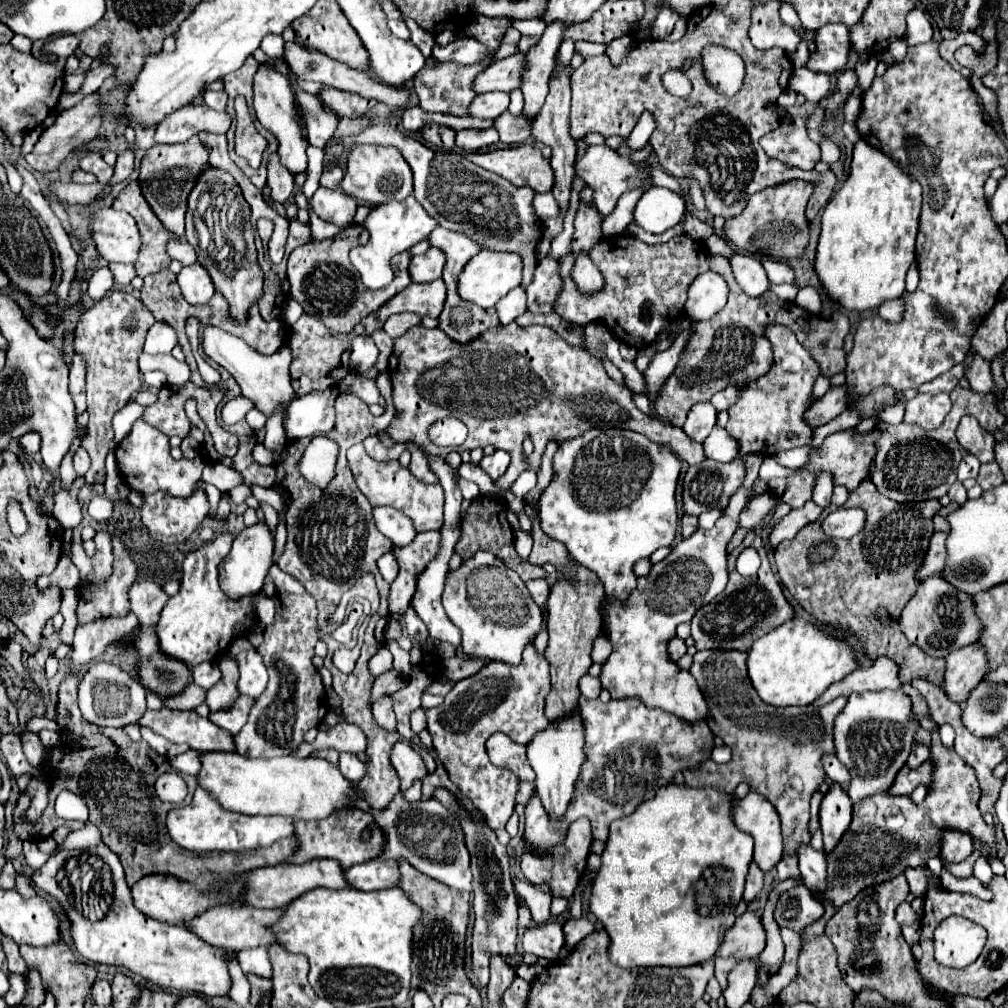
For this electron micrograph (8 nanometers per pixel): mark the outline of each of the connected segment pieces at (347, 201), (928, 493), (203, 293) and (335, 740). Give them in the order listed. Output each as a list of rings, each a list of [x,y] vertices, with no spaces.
[[[318,188],[316,194],[310,200],[314,212],[334,226],[348,226],[354,220],[356,214],[356,200],[344,194],[342,190],[330,190],[330,188]]]
[[[954,404],[952,412],[944,420],[944,424],[932,432],[920,430],[920,426],[908,426],[908,424],[884,424],[878,420],[878,428],[882,430],[880,446],[876,460],[872,464],[872,482],[884,494],[886,498],[892,498],[896,502],[920,502],[930,498],[940,498],[948,492],[948,488],[956,482],[956,468],[962,456],[966,456],[966,450],[958,444],[954,432],[964,414],[974,414],[980,426],[988,432],[994,432],[1002,424],[1006,424],[1004,416],[998,412],[998,408],[958,408]]]
[[[196,262],[178,274],[178,286],[190,304],[206,304],[214,296],[214,286],[208,272]]]
[[[341,722],[334,730],[318,732],[313,743],[302,742],[295,754],[299,758],[310,756],[314,750],[333,748],[338,752],[364,752],[366,750],[366,736],[356,724]]]

